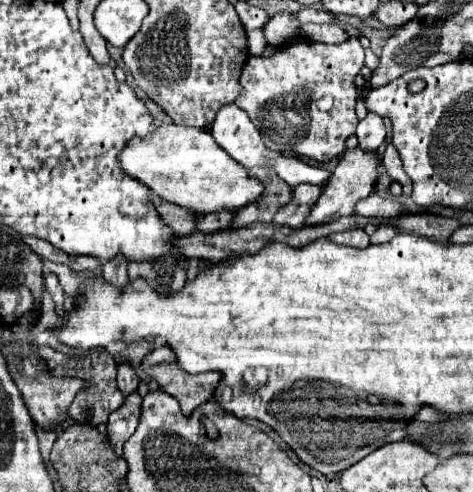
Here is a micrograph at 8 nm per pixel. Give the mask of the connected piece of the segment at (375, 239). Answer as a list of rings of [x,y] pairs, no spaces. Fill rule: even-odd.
[[[377,225],[377,231],[371,235],[371,243],[379,245],[379,243],[389,243],[395,237],[397,229],[391,225]]]

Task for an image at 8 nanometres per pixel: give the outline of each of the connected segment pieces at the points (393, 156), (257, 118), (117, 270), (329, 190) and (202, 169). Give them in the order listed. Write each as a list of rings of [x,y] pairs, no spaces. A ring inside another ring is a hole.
[[[387,145],[385,155],[383,155],[383,163],[385,163],[387,173],[403,185],[403,195],[409,195],[409,193],[411,193],[411,181],[409,181],[409,177],[405,175],[405,171],[403,171],[403,167],[401,167],[401,159],[399,159],[397,149],[395,149],[393,145]]]
[[[357,39],[341,45],[299,41],[289,47],[281,45],[271,57],[249,57],[241,73],[241,109],[249,113],[269,149],[329,161],[345,151],[345,141],[359,123],[355,115],[355,77],[363,59],[363,47]],[[299,103],[307,113],[299,113]]]
[[[121,255],[117,259],[111,259],[109,263],[103,265],[103,279],[115,287],[119,287],[121,291],[129,285],[127,279],[127,263],[125,259],[121,259]]]
[[[359,147],[357,149],[349,149],[345,151],[345,155],[339,159],[333,175],[329,177],[329,181],[323,185],[323,191],[321,191],[321,197],[317,199],[313,211],[309,213],[305,225],[321,225],[321,223],[327,223],[327,221],[333,221],[333,219],[339,219],[339,217],[345,217],[345,215],[353,215],[355,213],[355,205],[369,197],[373,191],[375,191],[375,181],[377,181],[377,167],[379,159],[377,159],[377,153],[373,155],[365,155],[365,151],[361,151]]]
[[[161,125],[153,131],[153,135],[147,135],[145,139],[131,139],[127,147],[119,155],[121,169],[127,175],[133,175],[135,179],[143,181],[153,193],[157,193],[161,199],[175,203],[187,211],[193,213],[217,213],[217,211],[239,211],[247,207],[249,203],[255,203],[261,199],[265,187],[257,177],[249,177],[247,169],[237,163],[231,155],[221,151],[217,147],[213,135],[207,129],[189,129],[183,125]]]

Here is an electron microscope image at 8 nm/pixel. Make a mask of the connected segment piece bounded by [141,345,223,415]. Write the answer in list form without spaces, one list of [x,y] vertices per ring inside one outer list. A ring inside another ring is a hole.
[[[165,345],[151,351],[143,359],[141,367],[151,379],[159,383],[159,387],[165,393],[173,395],[179,401],[181,411],[185,415],[191,415],[195,407],[213,399],[215,389],[223,377],[221,373],[217,375],[217,371],[209,371],[201,375],[185,373],[183,369],[179,369],[175,357],[165,357]]]

